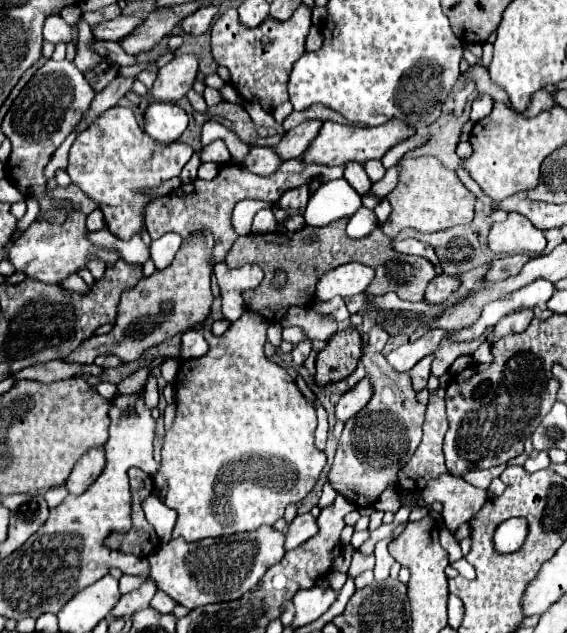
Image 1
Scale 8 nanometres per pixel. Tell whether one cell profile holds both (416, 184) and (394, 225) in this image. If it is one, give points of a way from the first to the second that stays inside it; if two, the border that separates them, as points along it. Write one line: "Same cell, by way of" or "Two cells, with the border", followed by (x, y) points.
Same cell, by way of (408, 205)

